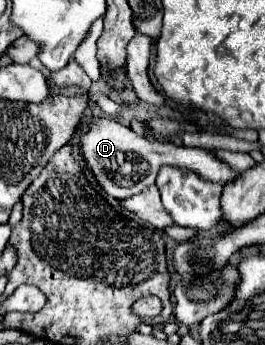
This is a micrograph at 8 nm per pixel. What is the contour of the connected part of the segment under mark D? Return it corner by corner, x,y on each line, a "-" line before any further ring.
90,117
86,131
80,137
80,153
92,171
98,185
114,199
124,199
140,193
156,181
158,169
162,165
178,165
186,169
194,169
200,177
218,181
226,185
238,173
232,171
226,163
218,161
210,151
196,147
178,147
174,143
150,143
144,137
138,137
130,127
110,119
110,117

